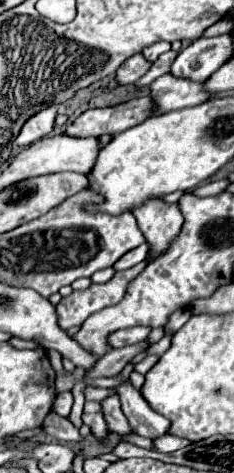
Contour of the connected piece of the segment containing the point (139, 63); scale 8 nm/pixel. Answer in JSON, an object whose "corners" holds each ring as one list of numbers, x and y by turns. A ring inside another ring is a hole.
{"corners":[[137,53,137,55,129,57,129,59,117,69,117,81,119,81,121,85,135,83,135,81,139,81,139,79,149,71,149,67,151,67,151,63,149,63,141,53]]}

